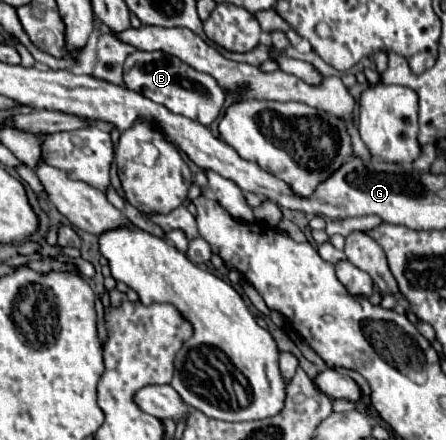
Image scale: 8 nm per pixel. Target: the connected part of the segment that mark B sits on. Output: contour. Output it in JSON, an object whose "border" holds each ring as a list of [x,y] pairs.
{"border":[[[135,51],[125,59],[125,71],[123,79],[127,89],[137,91],[151,101],[165,105],[169,111],[177,115],[185,115],[201,125],[211,125],[221,109],[223,109],[223,89],[217,85],[217,81],[211,75],[205,75],[187,63],[181,63],[181,59],[173,55],[165,55],[163,51]]]}

